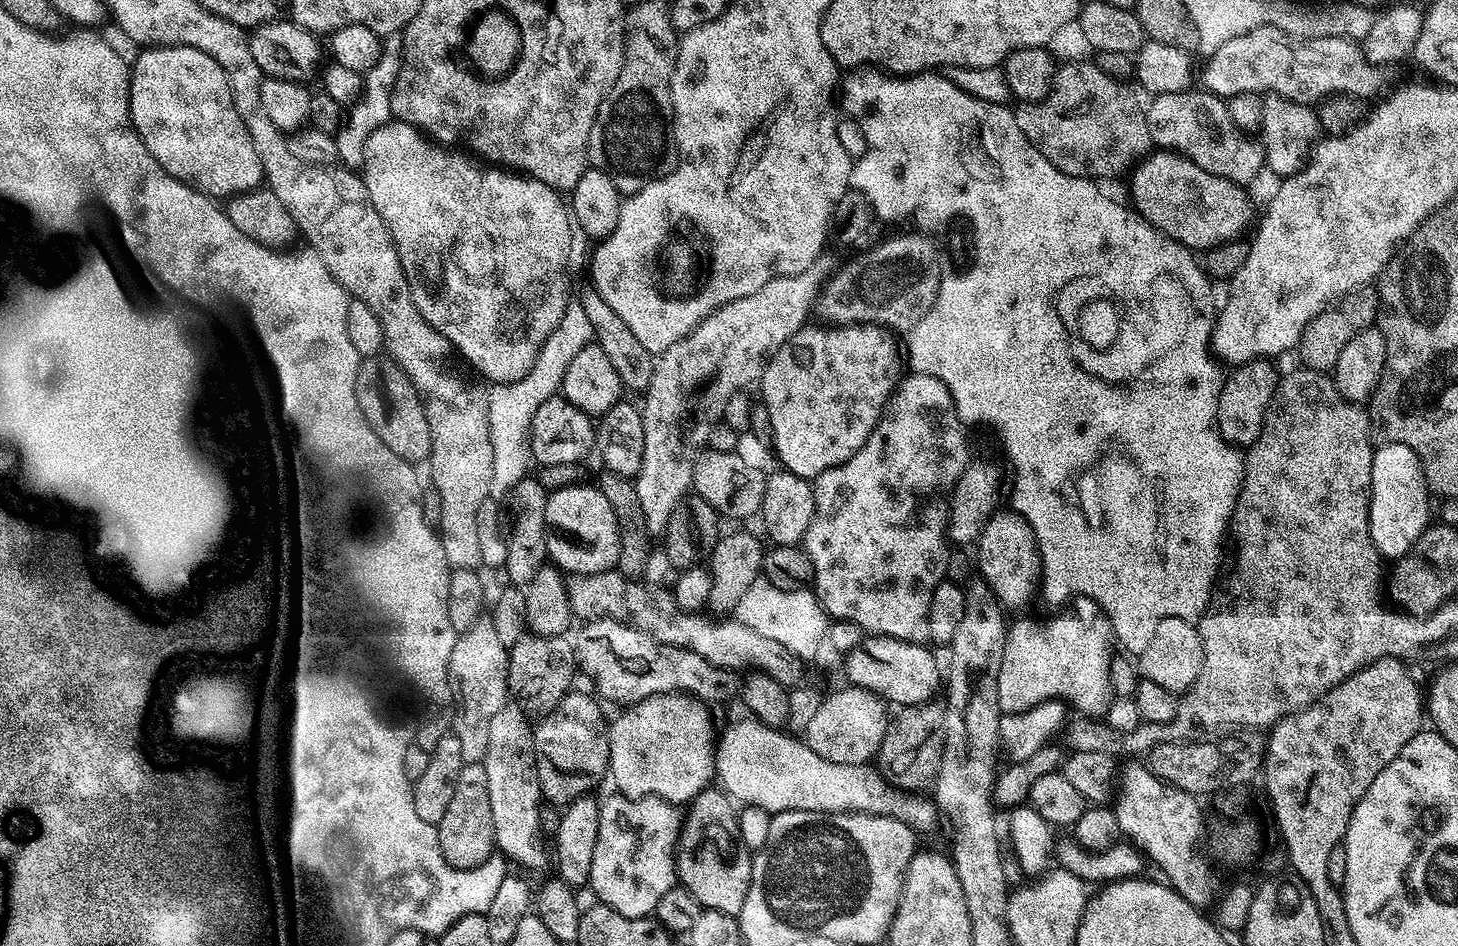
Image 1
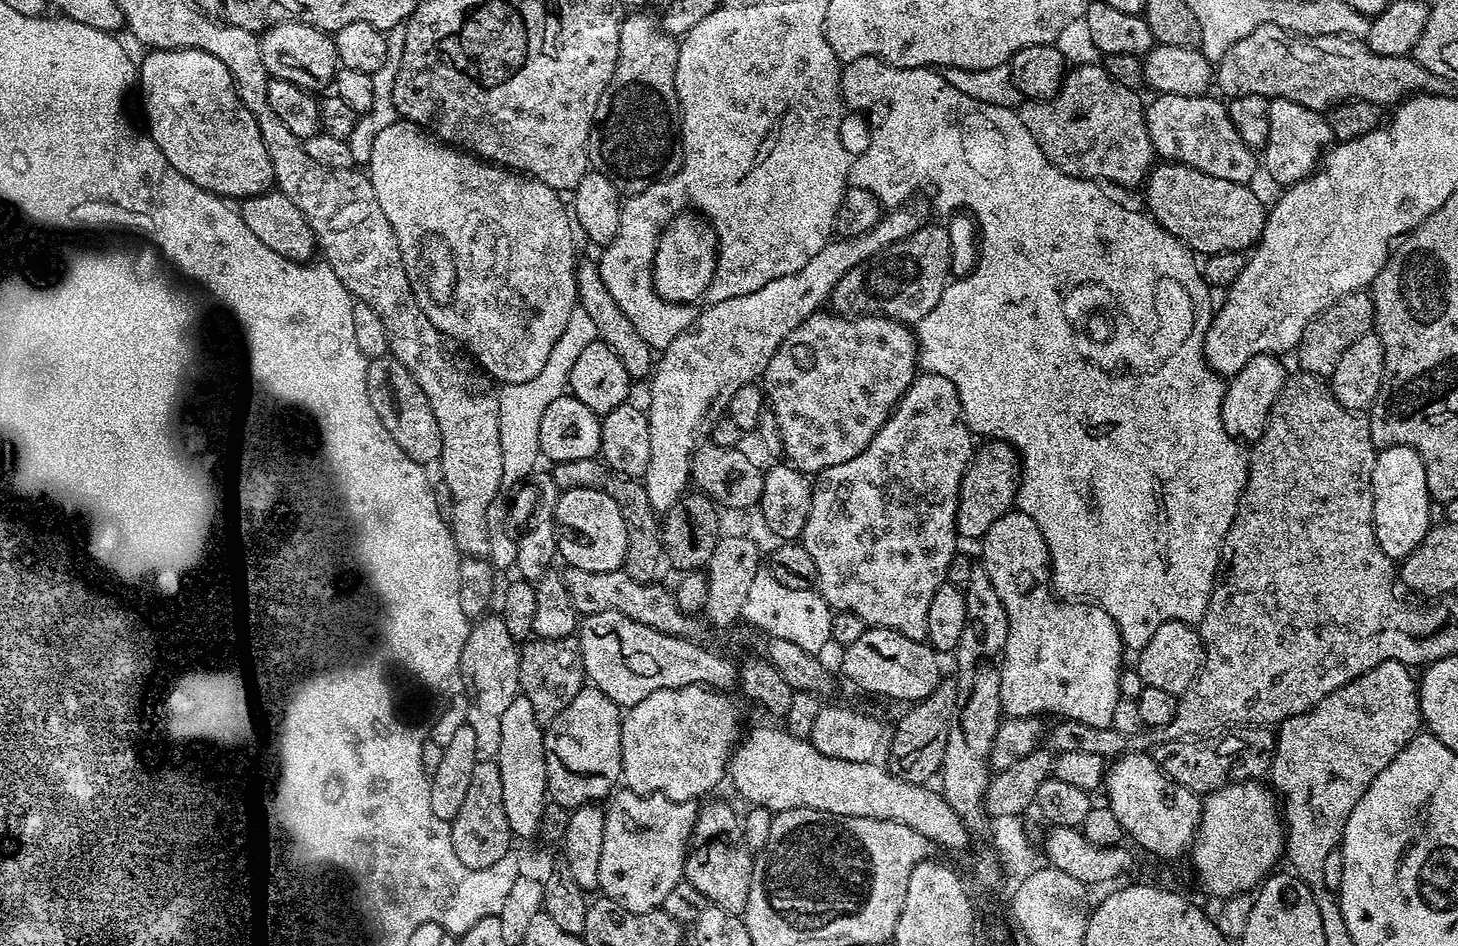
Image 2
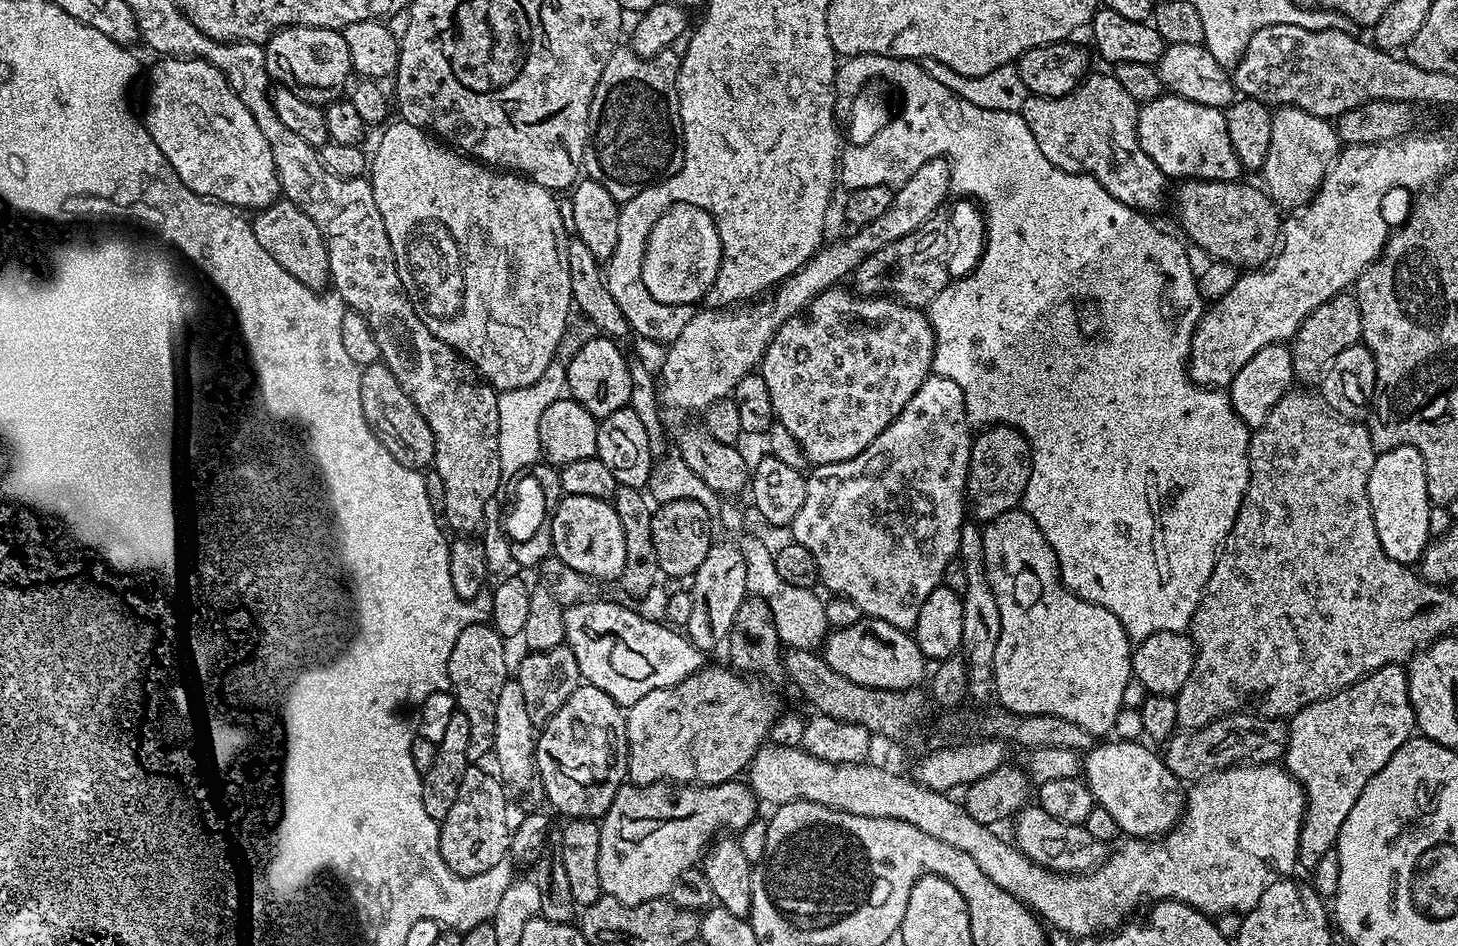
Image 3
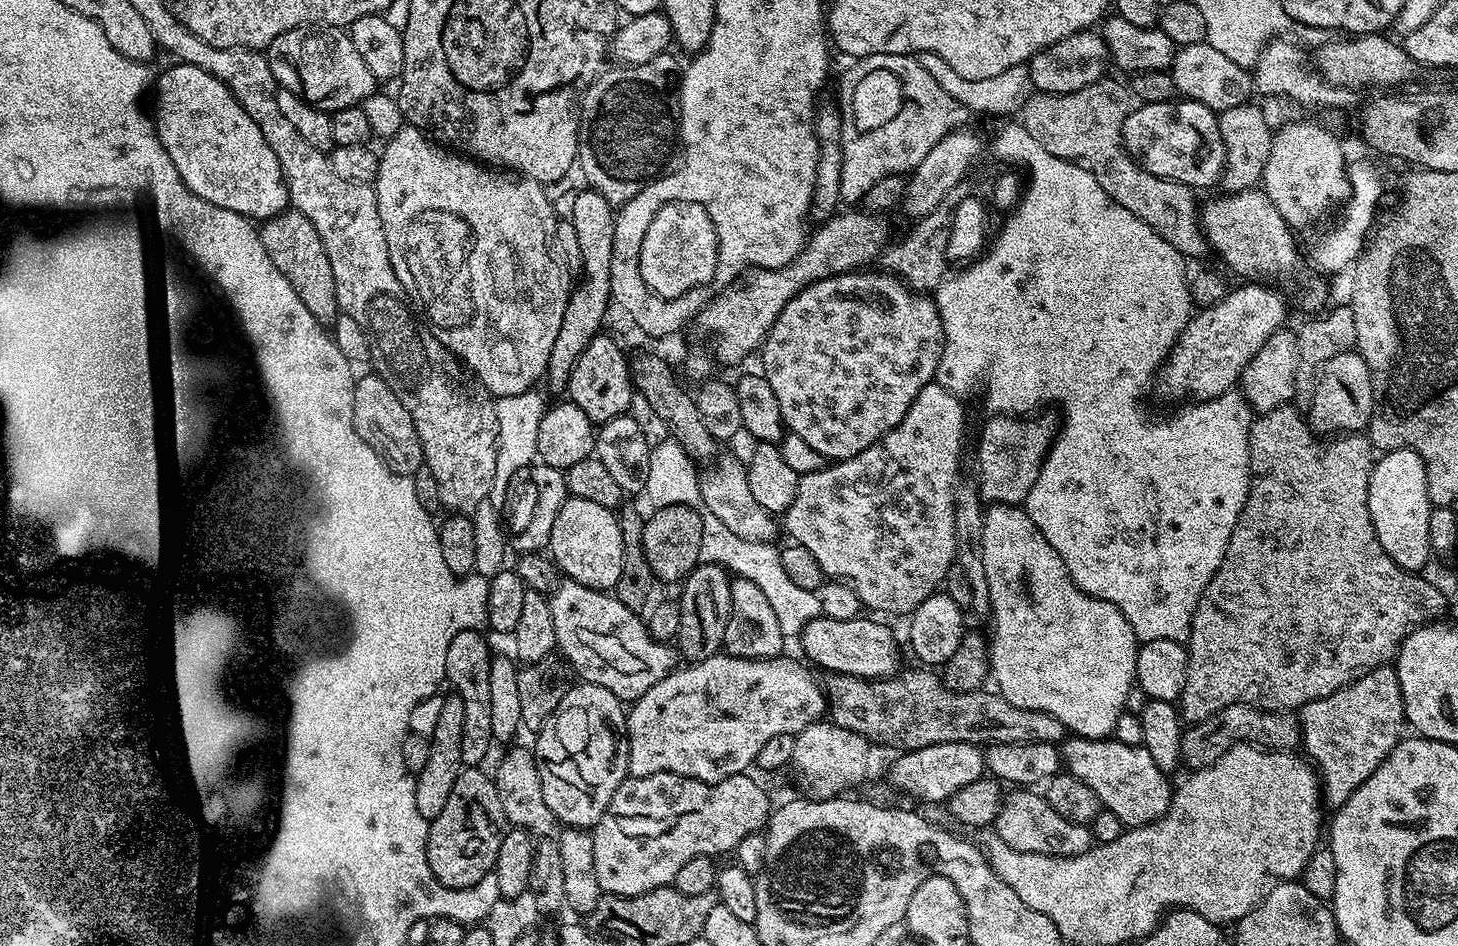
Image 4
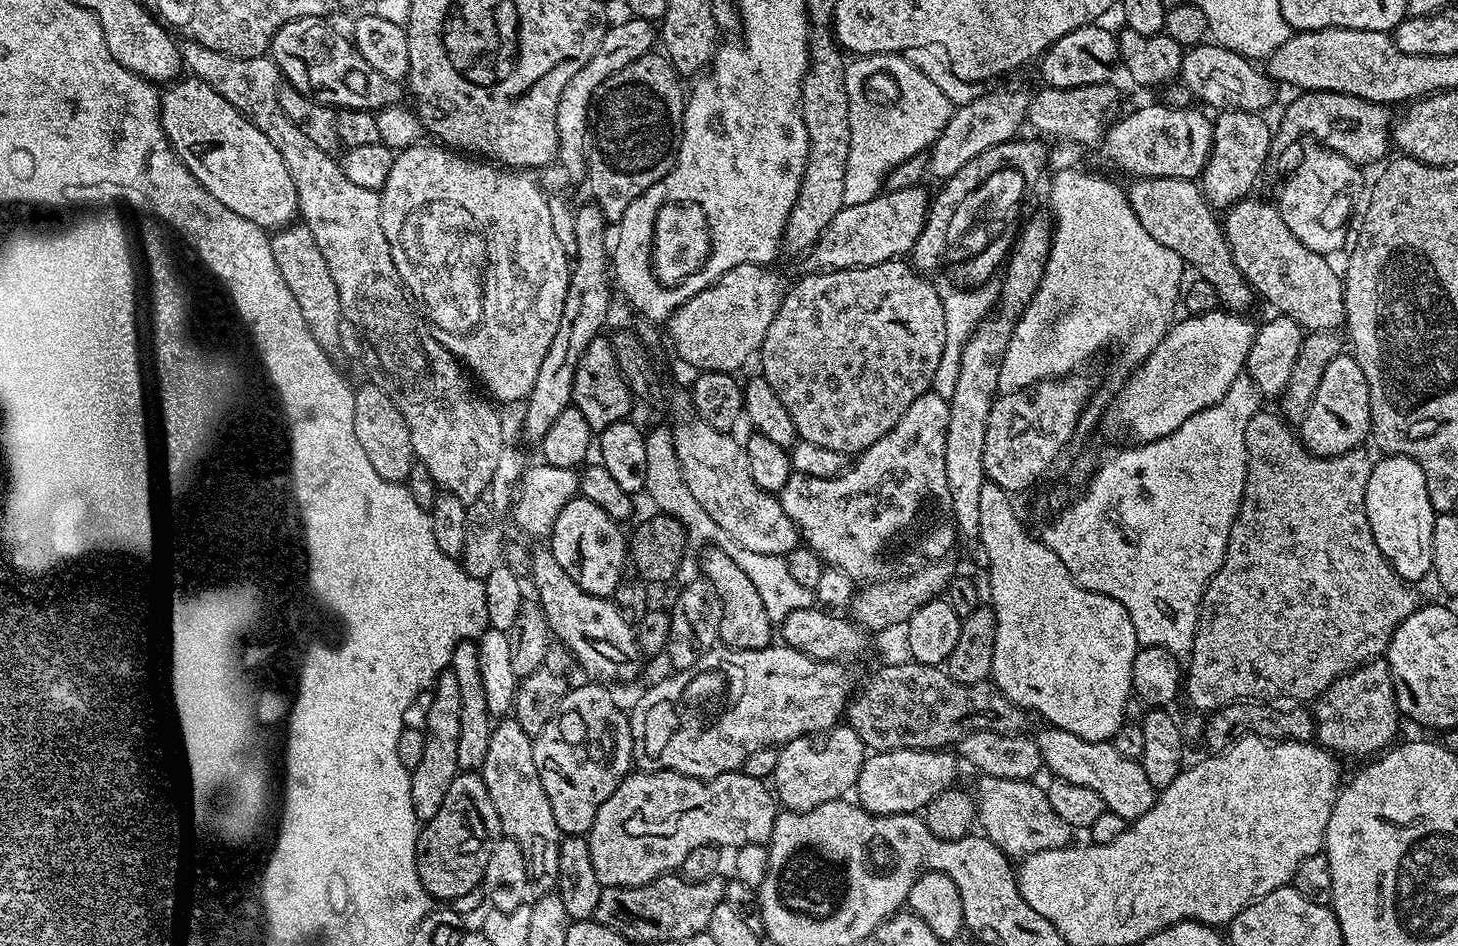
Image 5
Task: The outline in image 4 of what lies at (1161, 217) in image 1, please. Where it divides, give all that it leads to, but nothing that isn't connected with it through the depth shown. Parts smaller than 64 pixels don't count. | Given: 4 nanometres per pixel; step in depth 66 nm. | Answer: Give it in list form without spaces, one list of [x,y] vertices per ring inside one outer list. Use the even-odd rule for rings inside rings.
[[[1249,190],[1220,194],[1217,200],[1203,205],[1200,226],[1207,245],[1216,250],[1232,272],[1244,276],[1248,282],[1276,282],[1279,276],[1288,276],[1300,264],[1300,248],[1296,245],[1297,233],[1278,214],[1274,202],[1263,190]]]

